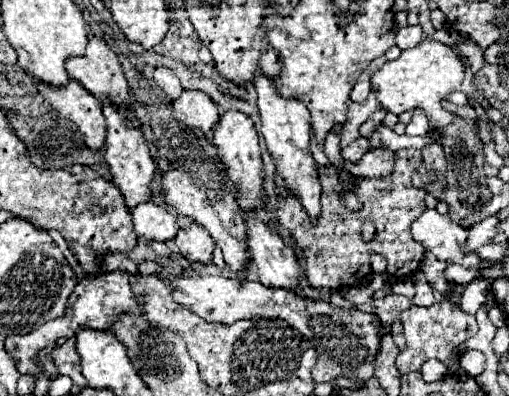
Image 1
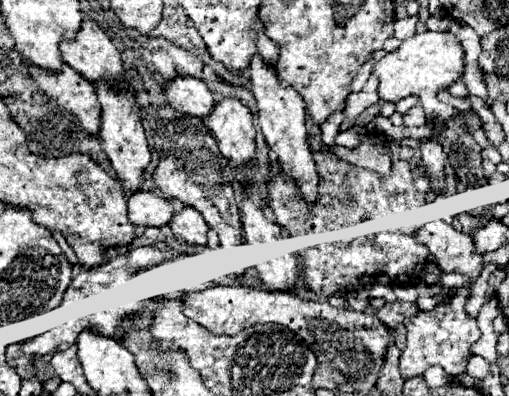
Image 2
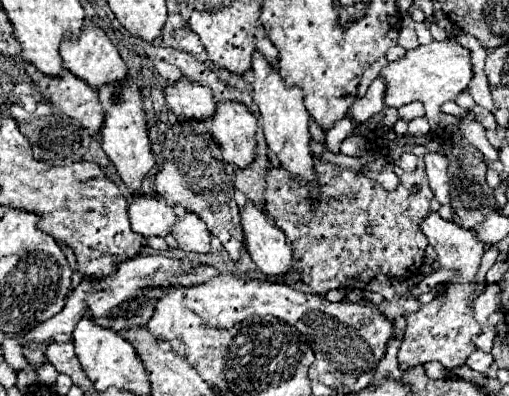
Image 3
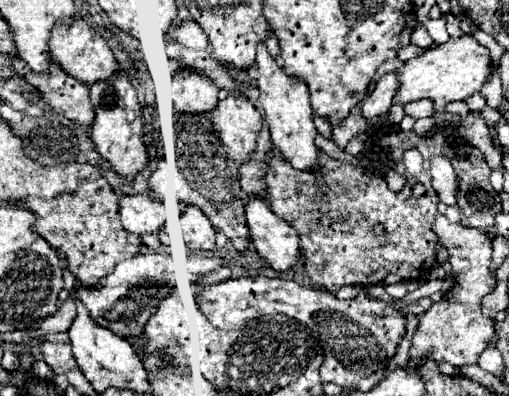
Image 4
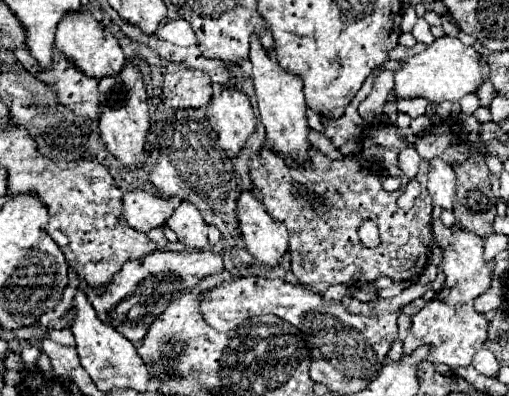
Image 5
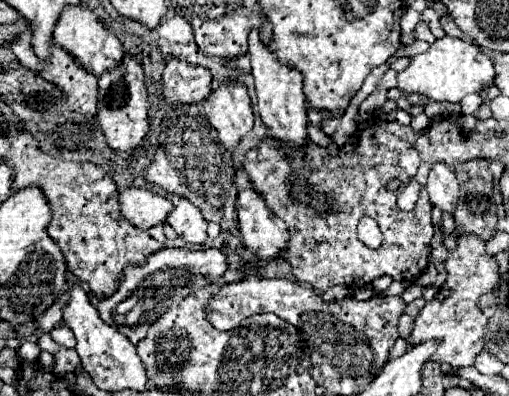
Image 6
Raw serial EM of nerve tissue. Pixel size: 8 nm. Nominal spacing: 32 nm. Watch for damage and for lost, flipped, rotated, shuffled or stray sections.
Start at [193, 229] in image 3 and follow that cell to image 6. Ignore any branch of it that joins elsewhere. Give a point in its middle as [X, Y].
[192, 228]

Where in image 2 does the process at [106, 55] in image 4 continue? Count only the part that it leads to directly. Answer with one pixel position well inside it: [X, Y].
[94, 55]

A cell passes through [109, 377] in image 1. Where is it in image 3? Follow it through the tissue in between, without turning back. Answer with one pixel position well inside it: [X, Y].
[108, 360]

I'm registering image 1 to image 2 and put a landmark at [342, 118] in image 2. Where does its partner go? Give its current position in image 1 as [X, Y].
[346, 128]

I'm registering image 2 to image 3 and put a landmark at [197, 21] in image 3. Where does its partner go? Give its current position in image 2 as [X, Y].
[193, 10]

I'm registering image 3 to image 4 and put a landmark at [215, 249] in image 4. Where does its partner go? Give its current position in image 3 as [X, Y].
[209, 250]

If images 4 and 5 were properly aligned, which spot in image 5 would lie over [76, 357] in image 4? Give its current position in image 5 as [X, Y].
[79, 357]

